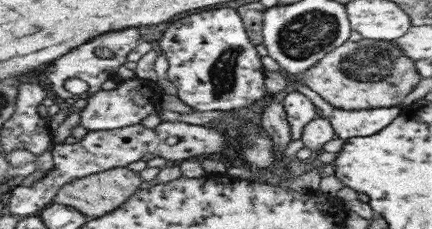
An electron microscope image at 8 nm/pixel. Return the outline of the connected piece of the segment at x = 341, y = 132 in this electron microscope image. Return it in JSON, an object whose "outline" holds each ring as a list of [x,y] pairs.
{"outline":[[[269,54],[262,57],[264,67],[267,70],[276,71],[285,80],[296,86],[296,91],[304,93],[312,99],[312,103],[316,105],[320,112],[320,118],[327,119],[332,123],[336,135],[341,140],[347,141],[352,138],[370,137],[381,133],[383,129],[391,126],[393,121],[400,115],[401,109],[396,107],[381,107],[380,109],[365,109],[358,111],[346,111],[345,109],[338,109],[330,105],[318,95],[313,89],[310,89],[306,84],[297,84],[293,79],[289,79],[283,72],[283,67],[273,59]]]}

